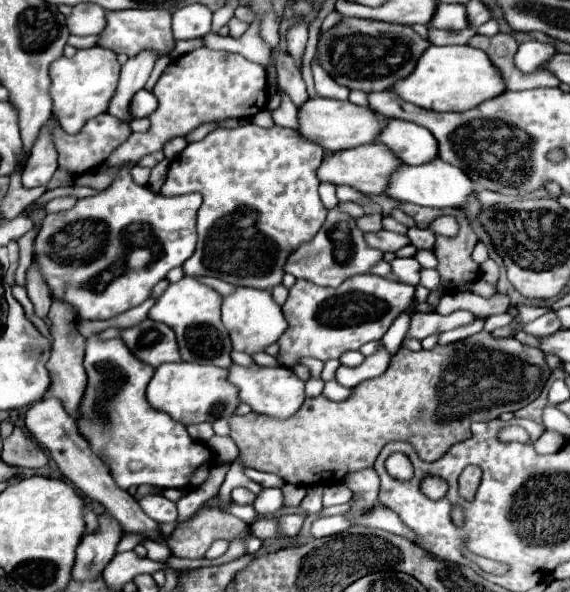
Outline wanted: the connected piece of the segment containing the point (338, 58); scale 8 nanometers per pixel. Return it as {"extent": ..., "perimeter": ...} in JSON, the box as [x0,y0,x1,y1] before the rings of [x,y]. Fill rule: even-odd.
{"extent":[315,18,429,94],"perimeter":[[[341,18],[341,22],[337,22],[331,30],[321,32],[315,60],[337,84],[349,90],[361,90],[369,94],[369,92],[383,92],[391,88],[395,80],[409,76],[427,46],[429,42],[425,42],[409,26],[379,20]]]}

